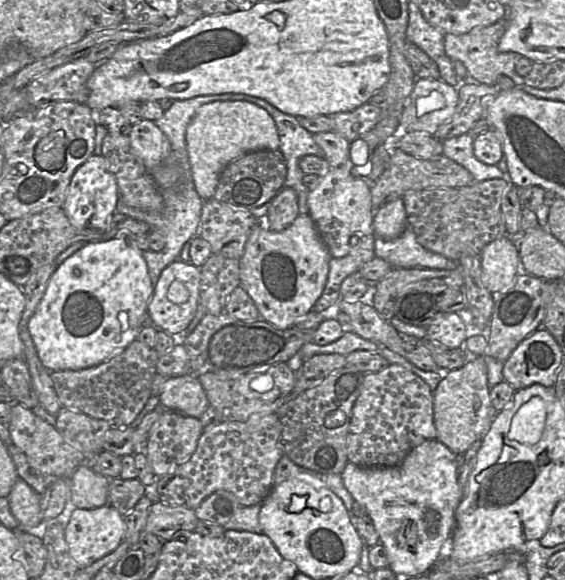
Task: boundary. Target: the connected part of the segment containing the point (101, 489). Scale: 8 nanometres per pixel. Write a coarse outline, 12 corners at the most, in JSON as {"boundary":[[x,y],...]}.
{"boundary":[[80,465],[71,477],[79,509],[109,505],[109,481]]}

